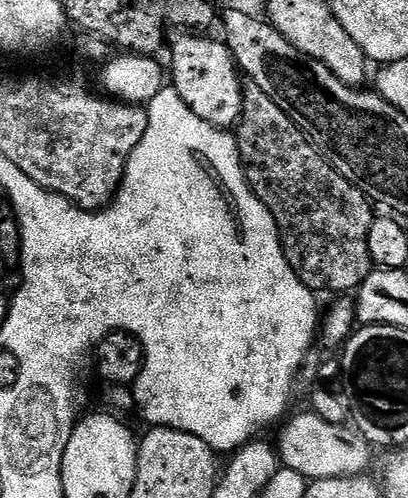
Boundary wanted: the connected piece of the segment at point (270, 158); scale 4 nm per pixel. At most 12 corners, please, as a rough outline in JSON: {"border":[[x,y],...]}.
{"border":[[246,82],[237,148],[315,293],[375,269],[374,204]]}

